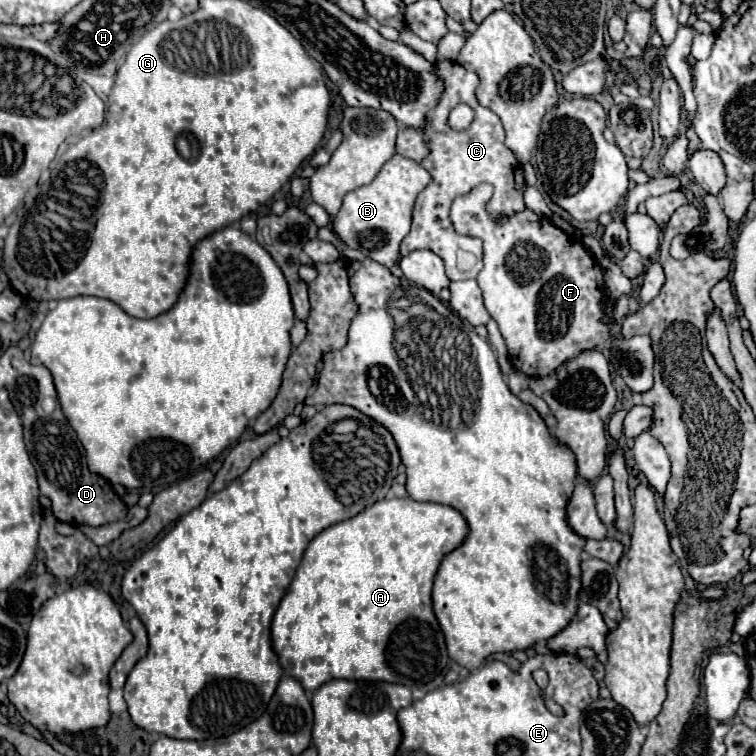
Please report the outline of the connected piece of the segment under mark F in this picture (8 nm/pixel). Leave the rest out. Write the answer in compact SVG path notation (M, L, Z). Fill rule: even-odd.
M481 184L469 196L459 196L451 206L451 222L461 234L483 238L485 266L477 276L477 284L483 290L485 308L497 322L509 352L511 364L523 374L537 378L549 376L565 360L577 356L583 350L601 350L603 340L609 338L611 324L603 324L603 272L593 256L587 254L579 238L557 228L549 218L537 216L531 210L517 212L507 224L495 224L485 212L485 200L489 200L493 188Z

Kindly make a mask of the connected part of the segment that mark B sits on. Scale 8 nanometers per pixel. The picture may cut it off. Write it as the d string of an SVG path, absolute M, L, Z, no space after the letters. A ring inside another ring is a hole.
M395 154L385 162L371 184L361 186L343 198L343 206L331 222L333 232L349 248L355 248L363 252L363 256L393 268L393 264L399 260L399 244L411 228L413 202L429 180L429 172L419 162Z

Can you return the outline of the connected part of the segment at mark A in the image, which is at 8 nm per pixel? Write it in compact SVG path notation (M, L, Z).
M391 498L391 500L379 500L373 506L365 508L361 514L357 514L351 520L333 524L325 528L321 534L317 534L305 554L303 560L295 572L295 580L291 582L287 594L283 596L273 622L271 622L271 640L273 640L273 650L279 658L281 668L297 678L301 686L309 692L315 692L321 684L333 680L333 678L343 678L343 680L381 680L381 682L391 682L391 684L403 684L403 686L421 686L431 682L449 662L447 650L445 650L445 640L443 632L439 628L439 622L433 614L431 608L431 586L435 572L439 568L439 562L443 560L445 554L449 554L453 548L461 544L461 540L467 536L467 522L465 518L451 506L445 504L435 504L435 502L415 502L411 498Z

